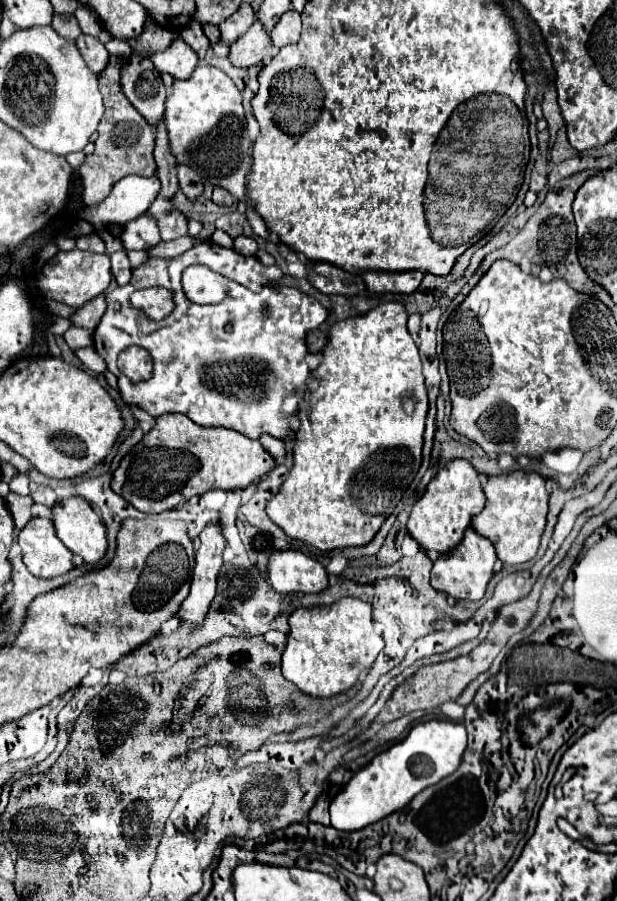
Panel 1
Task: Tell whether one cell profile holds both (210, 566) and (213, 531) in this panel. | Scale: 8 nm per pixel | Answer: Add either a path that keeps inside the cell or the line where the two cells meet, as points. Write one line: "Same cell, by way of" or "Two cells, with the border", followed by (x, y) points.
Same cell, by way of (208, 561)

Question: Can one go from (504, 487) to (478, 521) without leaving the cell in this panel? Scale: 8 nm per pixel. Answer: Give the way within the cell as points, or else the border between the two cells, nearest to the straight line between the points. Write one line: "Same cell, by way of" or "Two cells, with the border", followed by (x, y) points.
Same cell, by way of (497, 507)

